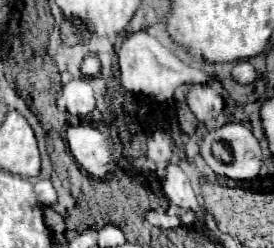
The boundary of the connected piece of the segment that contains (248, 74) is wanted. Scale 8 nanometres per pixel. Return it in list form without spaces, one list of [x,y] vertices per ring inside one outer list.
[[[238,61],[232,69],[232,77],[238,81],[238,83],[252,83],[256,79],[256,69],[248,63],[248,61]]]

